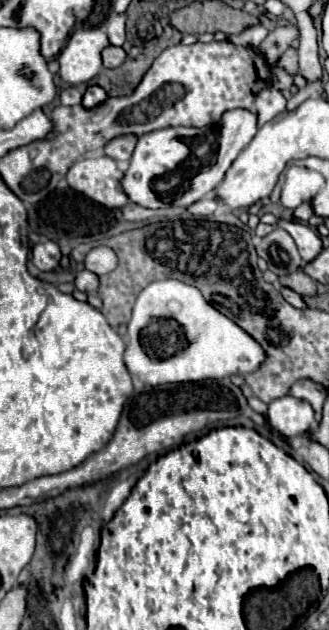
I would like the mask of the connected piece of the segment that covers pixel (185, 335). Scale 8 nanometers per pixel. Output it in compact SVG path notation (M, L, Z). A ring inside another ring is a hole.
M181 280L151 282L137 296L127 334L127 370L149 386L249 374L267 358L255 338L205 302L195 286Z

